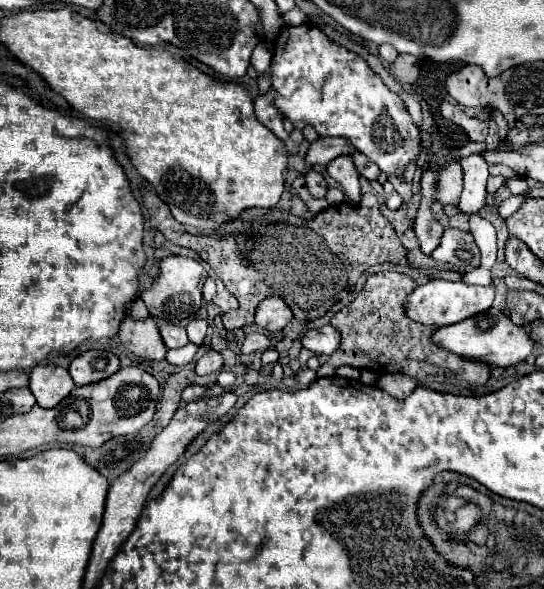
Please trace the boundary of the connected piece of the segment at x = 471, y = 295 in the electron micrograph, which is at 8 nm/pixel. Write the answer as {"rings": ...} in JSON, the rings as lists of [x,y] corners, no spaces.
{"rings":[[[433,279],[421,287],[417,287],[411,297],[405,301],[405,309],[409,319],[415,319],[423,325],[453,325],[467,317],[473,317],[485,309],[492,307],[495,297],[495,287],[479,287],[479,285],[467,285],[463,281],[445,281],[445,279]]]}

